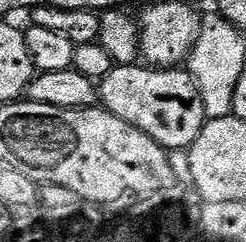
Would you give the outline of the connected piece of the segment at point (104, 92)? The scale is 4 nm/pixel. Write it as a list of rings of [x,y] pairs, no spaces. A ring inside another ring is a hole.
[[[113,65],[112,71],[99,79],[98,89],[103,109],[118,116],[118,120],[126,120],[126,124],[134,124],[169,152],[187,151],[198,140],[206,121],[202,96],[184,68]]]

